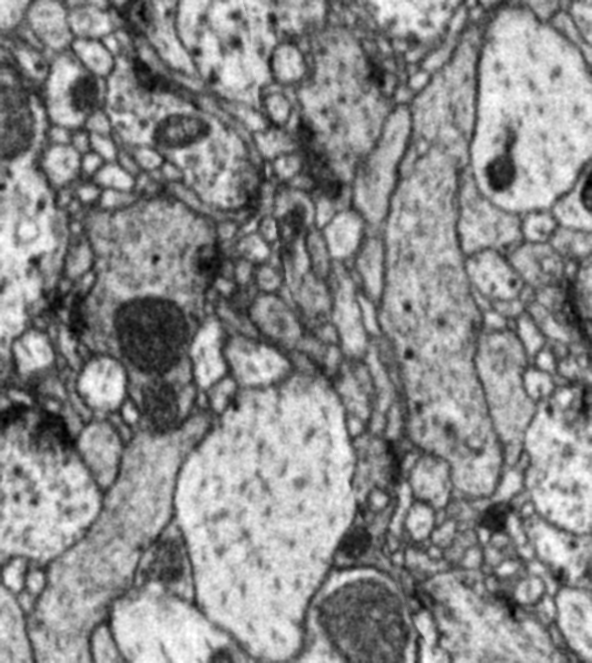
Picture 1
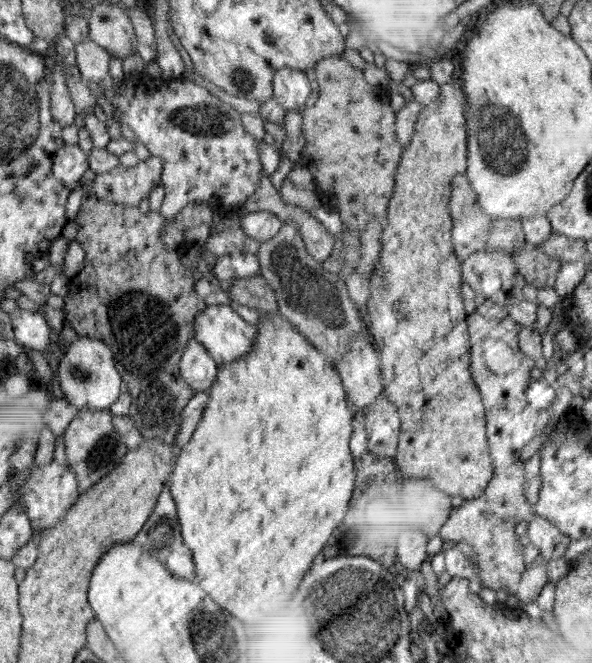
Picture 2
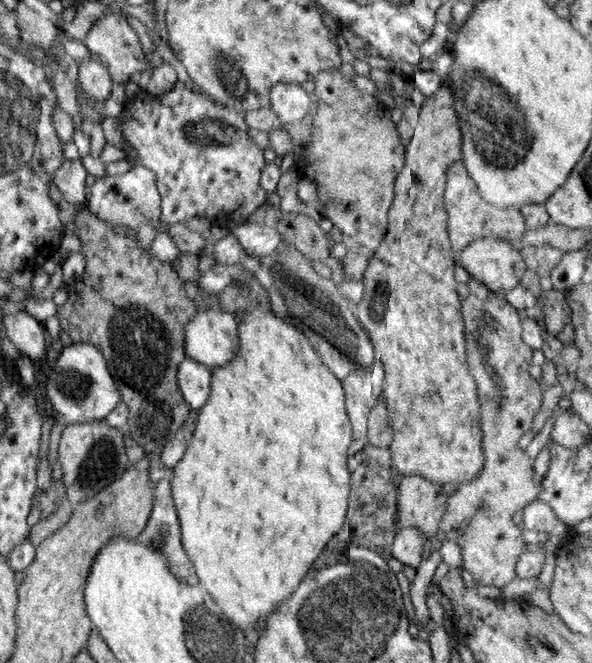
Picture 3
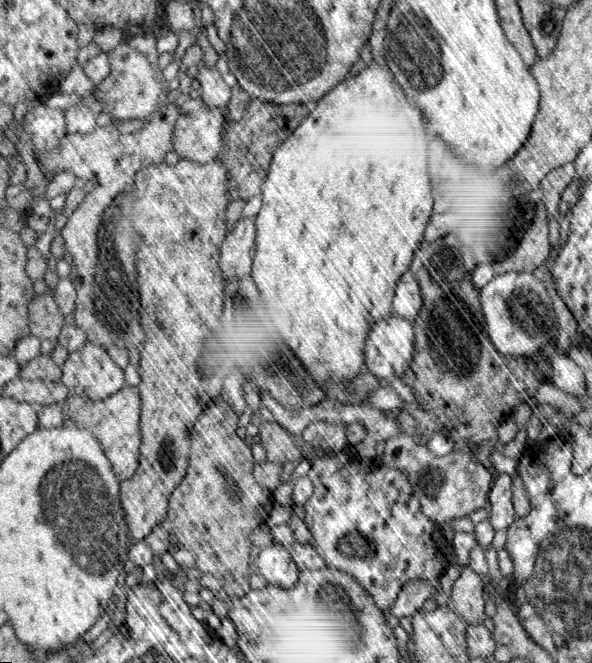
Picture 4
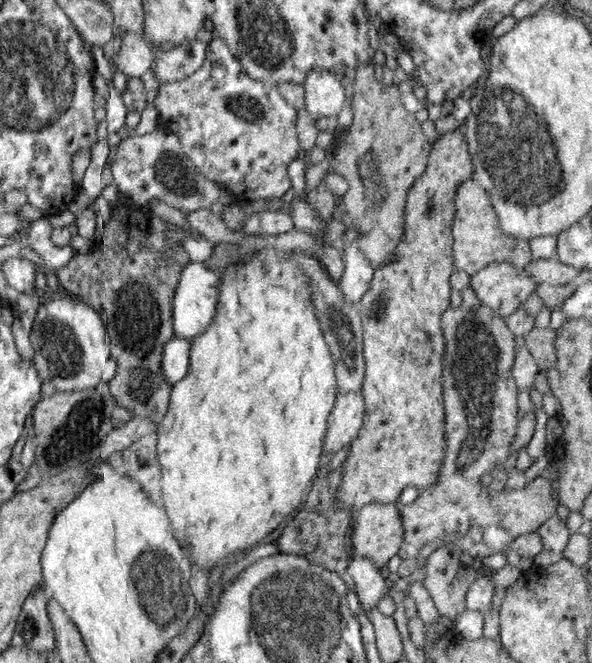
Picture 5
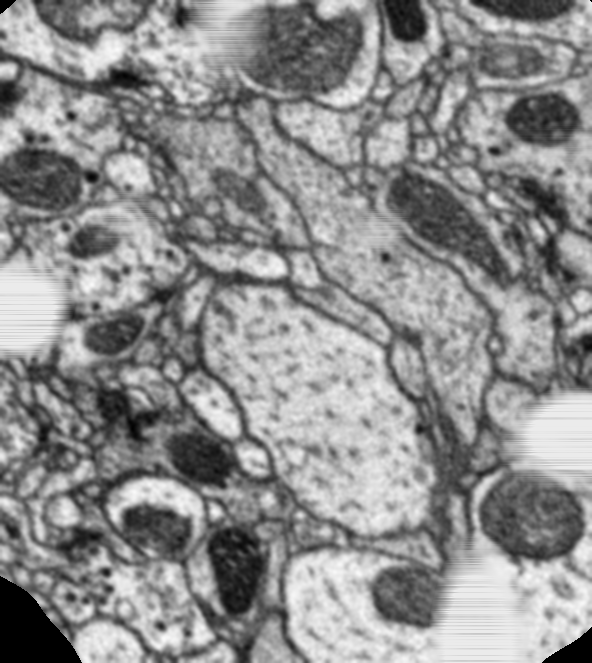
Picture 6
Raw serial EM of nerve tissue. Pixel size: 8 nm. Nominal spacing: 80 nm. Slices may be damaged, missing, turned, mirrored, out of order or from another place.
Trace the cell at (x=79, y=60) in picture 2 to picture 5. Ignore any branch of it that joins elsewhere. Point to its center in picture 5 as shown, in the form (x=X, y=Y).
(x=136, y=56)

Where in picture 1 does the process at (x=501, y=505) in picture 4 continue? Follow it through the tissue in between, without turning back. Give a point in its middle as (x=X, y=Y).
(x=60, y=164)

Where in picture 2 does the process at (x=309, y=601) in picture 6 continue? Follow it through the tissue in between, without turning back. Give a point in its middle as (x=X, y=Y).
(x=187, y=657)

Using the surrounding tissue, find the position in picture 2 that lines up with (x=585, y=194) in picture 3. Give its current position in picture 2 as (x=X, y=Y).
(x=584, y=203)

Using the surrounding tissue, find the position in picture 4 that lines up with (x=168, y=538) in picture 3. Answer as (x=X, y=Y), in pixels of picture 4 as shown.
(x=444, y=149)

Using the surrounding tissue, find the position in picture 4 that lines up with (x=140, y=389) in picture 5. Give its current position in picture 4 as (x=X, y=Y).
(x=449, y=259)

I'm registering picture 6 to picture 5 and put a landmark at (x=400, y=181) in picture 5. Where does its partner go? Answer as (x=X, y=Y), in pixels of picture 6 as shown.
(x=246, y=161)

